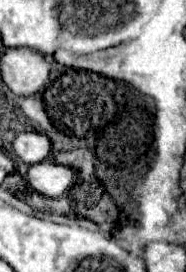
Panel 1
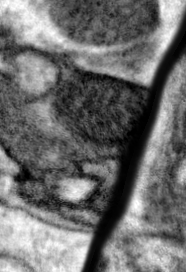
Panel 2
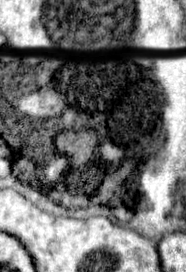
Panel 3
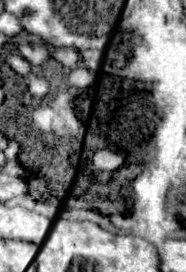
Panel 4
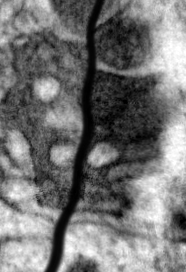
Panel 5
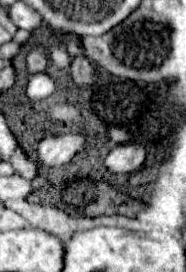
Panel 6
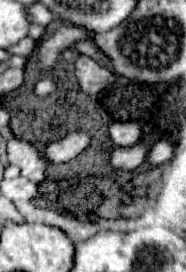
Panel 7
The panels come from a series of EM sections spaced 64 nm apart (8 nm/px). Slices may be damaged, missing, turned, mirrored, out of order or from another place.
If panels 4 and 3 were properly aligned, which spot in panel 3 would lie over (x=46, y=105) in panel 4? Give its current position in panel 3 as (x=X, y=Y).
(x=36, y=87)

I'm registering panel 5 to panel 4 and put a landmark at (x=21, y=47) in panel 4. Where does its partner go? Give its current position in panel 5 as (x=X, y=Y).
(x=28, y=49)

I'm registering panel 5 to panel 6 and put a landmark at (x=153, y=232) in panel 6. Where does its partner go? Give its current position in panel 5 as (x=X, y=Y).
(x=142, y=229)

